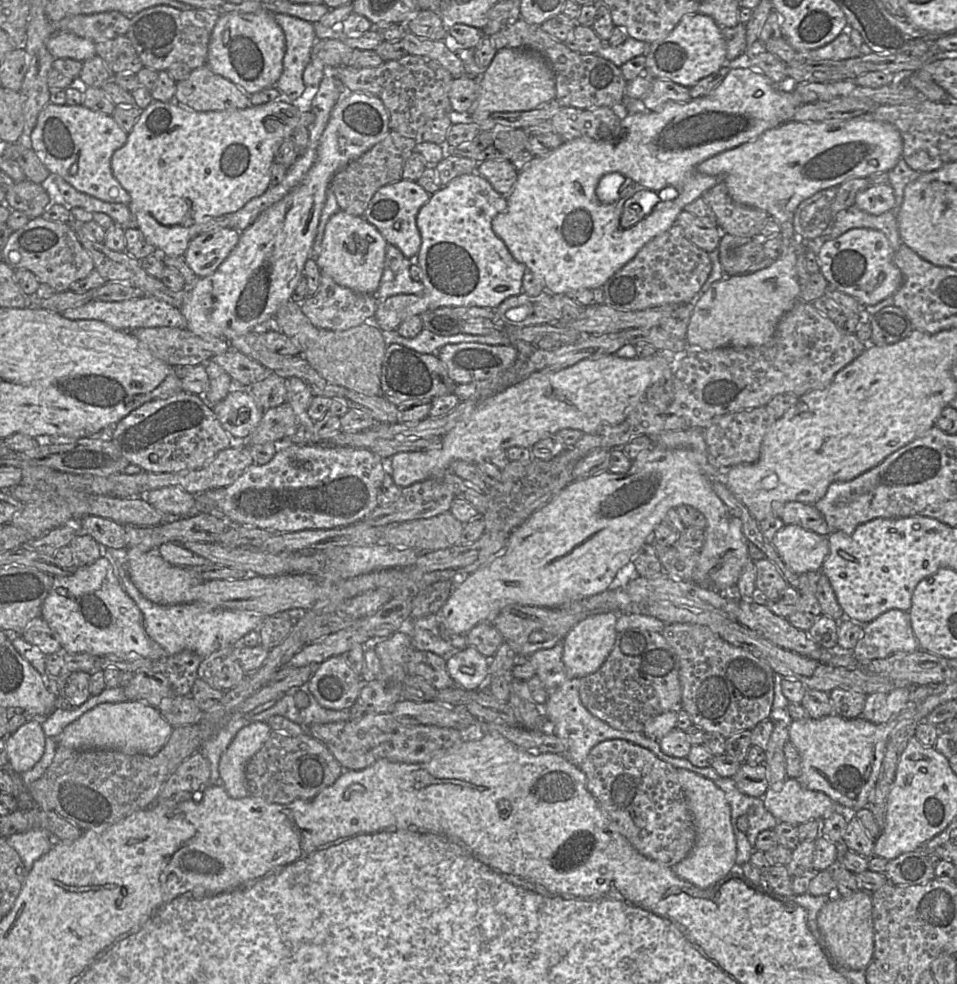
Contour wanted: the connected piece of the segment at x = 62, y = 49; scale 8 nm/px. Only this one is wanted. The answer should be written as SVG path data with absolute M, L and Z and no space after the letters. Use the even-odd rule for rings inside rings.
M56 32L47 42L54 58L71 58L84 62L96 55L96 43L71 32Z

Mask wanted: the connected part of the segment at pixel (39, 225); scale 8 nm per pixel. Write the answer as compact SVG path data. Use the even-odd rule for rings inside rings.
M36 217L19 230L13 231L2 248L3 261L12 269L27 269L55 292L69 290L72 283L89 275L94 263L89 252L80 243L69 223L53 222Z

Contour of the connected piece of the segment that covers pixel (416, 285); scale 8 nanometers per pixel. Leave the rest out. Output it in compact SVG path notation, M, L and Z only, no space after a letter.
M387 245L383 275L374 294L378 301L397 294L423 294L423 283L414 281L410 276L410 265L413 261L404 256L396 246Z

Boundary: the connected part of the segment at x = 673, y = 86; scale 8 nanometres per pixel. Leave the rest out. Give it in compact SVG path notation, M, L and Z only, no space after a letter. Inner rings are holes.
M654 79L649 91L641 98L646 110L651 112L660 111L668 101L685 103L689 100L689 88L664 79Z

